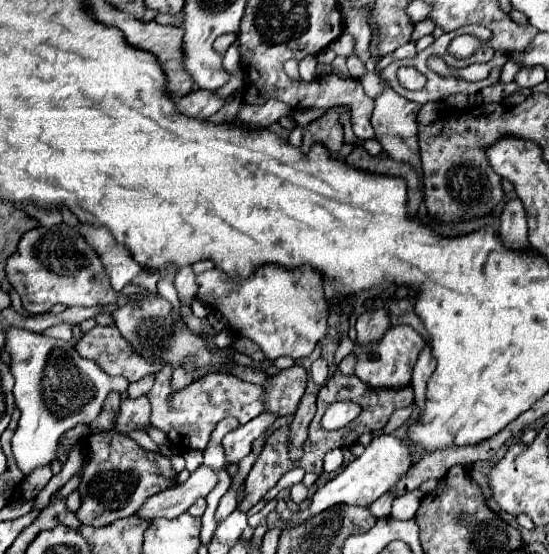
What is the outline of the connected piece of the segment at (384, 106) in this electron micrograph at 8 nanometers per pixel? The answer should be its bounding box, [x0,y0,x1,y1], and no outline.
[371,69,421,169]

